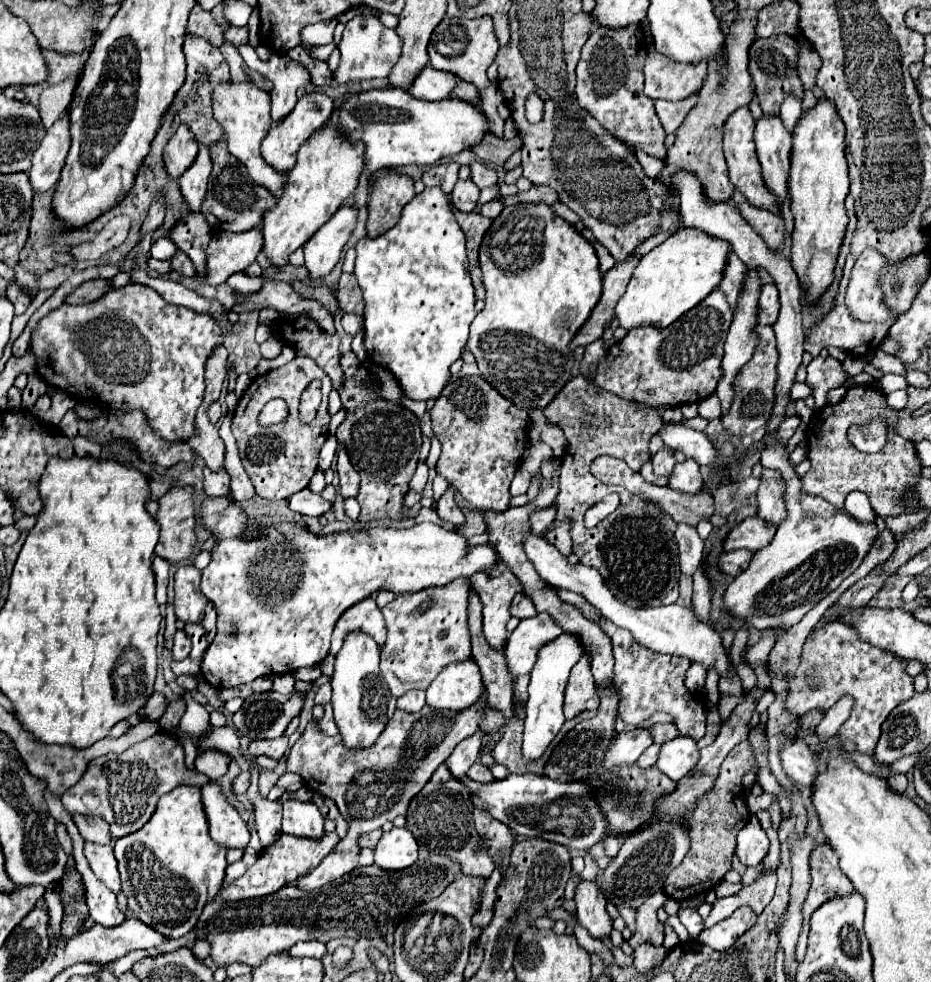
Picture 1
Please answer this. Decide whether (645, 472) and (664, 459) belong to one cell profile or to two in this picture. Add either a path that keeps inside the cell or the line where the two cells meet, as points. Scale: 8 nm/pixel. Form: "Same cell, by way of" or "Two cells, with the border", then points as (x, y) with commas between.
Two cells, with the border (651, 459), (654, 469), (654, 475), (656, 475), (658, 478), (662, 478), (663, 476), (669, 477)

